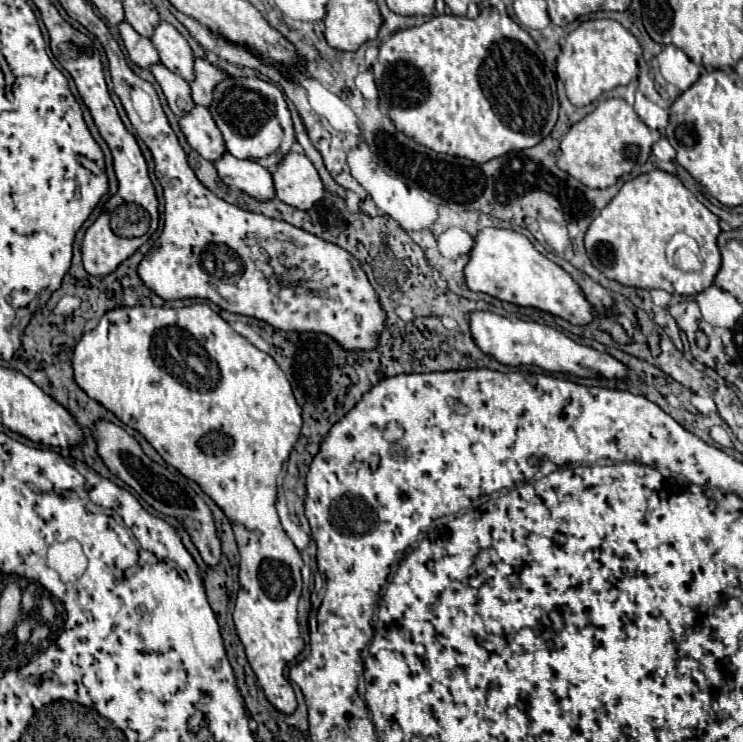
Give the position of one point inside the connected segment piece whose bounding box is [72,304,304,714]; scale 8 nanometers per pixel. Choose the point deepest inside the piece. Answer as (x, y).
(183, 374)

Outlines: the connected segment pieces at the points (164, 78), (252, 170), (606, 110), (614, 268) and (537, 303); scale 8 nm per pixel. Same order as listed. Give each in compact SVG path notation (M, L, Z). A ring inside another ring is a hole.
M162 64L152 66L152 74L154 74L156 82L160 84L160 88L162 88L162 92L164 92L170 110L172 110L178 118L190 114L192 108L194 108L190 84L188 84L184 78L178 78L174 72L166 70L166 66L162 66Z
M224 154L214 166L218 170L218 176L224 180L224 184L238 188L240 192L260 202L268 202L276 198L272 174L266 168L262 168L258 162L238 160L232 154Z
M612 98L596 106L592 114L576 122L560 142L558 168L580 180L588 188L608 188L614 186L622 174L628 174L636 166L642 166L652 144L658 140L658 132L650 130L634 112L634 108L622 100Z
M652 170L634 180L628 180L620 188L620 192L612 198L612 202L590 224L584 244L592 264L610 280L644 290L662 288L670 294L678 292L696 296L714 282L714 276L720 268L720 250L716 244L718 234L720 234L720 218L716 214L712 214L676 176L662 170ZM678 232L688 236L682 238L680 244L672 240Z
M484 228L474 240L476 246L466 264L466 284L470 290L490 294L516 306L532 306L578 326L594 320L594 306L586 300L574 278L556 262L542 256L526 236L504 228Z

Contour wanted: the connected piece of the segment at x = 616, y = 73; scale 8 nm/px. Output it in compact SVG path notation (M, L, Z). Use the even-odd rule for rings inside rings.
M608 18L586 20L566 36L562 52L557 58L556 75L564 82L568 100L574 106L586 106L594 102L602 92L636 80L640 54L640 42L620 22Z

